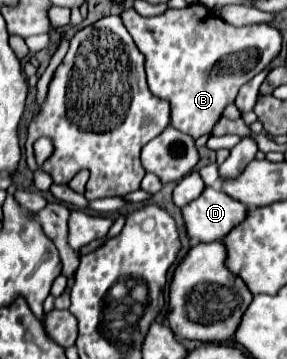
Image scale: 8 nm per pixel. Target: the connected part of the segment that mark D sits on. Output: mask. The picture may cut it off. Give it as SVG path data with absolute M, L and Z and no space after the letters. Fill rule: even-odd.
M206 188L200 198L182 208L182 214L191 245L195 246L200 242L222 240L236 224L244 222L248 208L222 190Z

